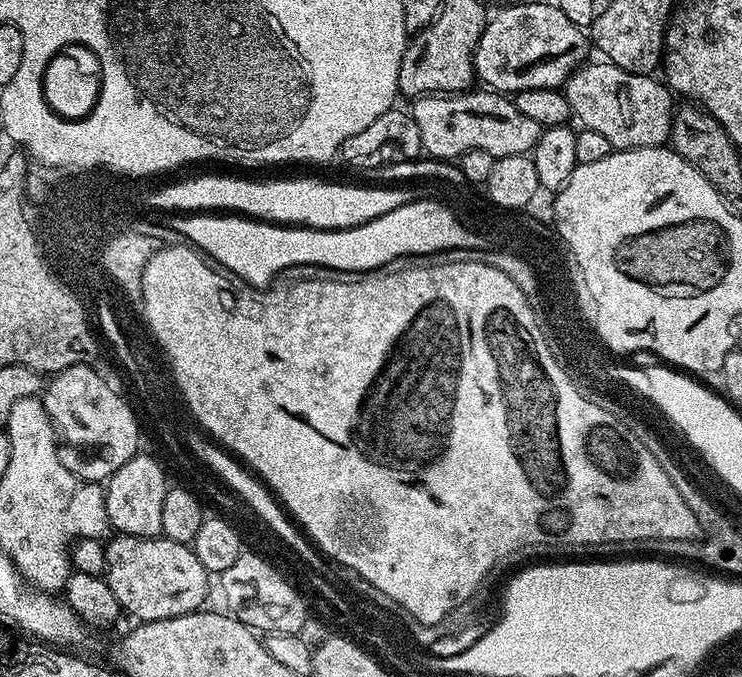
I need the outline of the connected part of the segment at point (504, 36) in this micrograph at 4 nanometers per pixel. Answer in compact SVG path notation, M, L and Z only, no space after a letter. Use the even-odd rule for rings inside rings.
M555 2L548 4L512 4L493 15L484 28L472 61L476 67L476 80L481 85L501 94L515 94L522 90L543 88L563 89L572 73L589 59L590 40L585 29L574 26Z

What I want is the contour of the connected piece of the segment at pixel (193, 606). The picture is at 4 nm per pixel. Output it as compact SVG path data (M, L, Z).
M163 534L150 538L113 535L104 550L104 566L110 590L114 590L114 598L118 598L121 609L127 615L129 612L137 616L137 621L174 619L199 612L205 607L209 572L202 562L198 562L189 545L169 540Z

